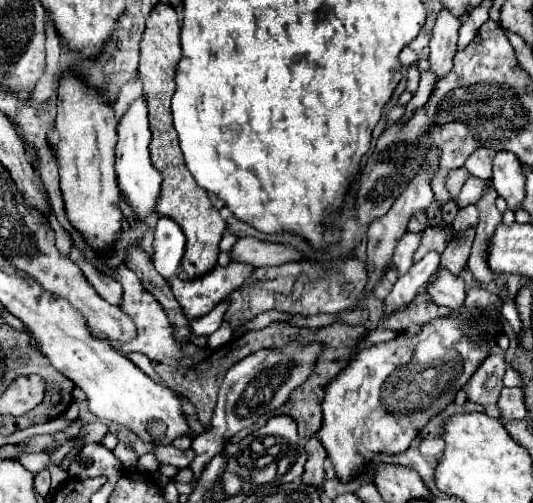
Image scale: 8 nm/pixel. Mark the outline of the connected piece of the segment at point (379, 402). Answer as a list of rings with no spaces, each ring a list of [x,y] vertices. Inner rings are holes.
[[[450,314],[422,326],[420,332],[406,332],[390,342],[368,346],[330,382],[322,402],[324,422],[318,438],[340,482],[358,476],[376,454],[408,450],[428,420],[454,400],[454,390],[460,390],[488,356],[486,348],[478,348],[466,336],[466,326],[464,314]]]

